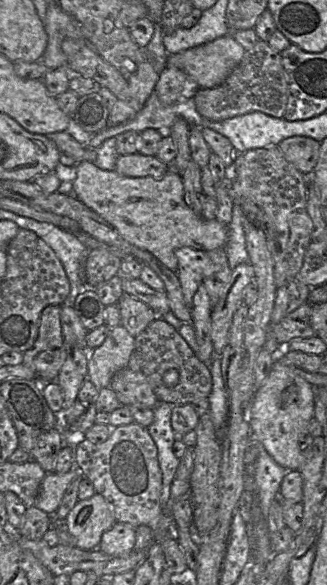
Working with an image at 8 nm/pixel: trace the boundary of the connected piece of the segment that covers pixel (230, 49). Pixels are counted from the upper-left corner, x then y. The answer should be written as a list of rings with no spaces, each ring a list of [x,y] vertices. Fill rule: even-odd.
[[[229,34],[177,54],[169,54],[167,65],[182,70],[200,89],[211,89],[225,81],[241,62],[244,53],[244,48]]]

